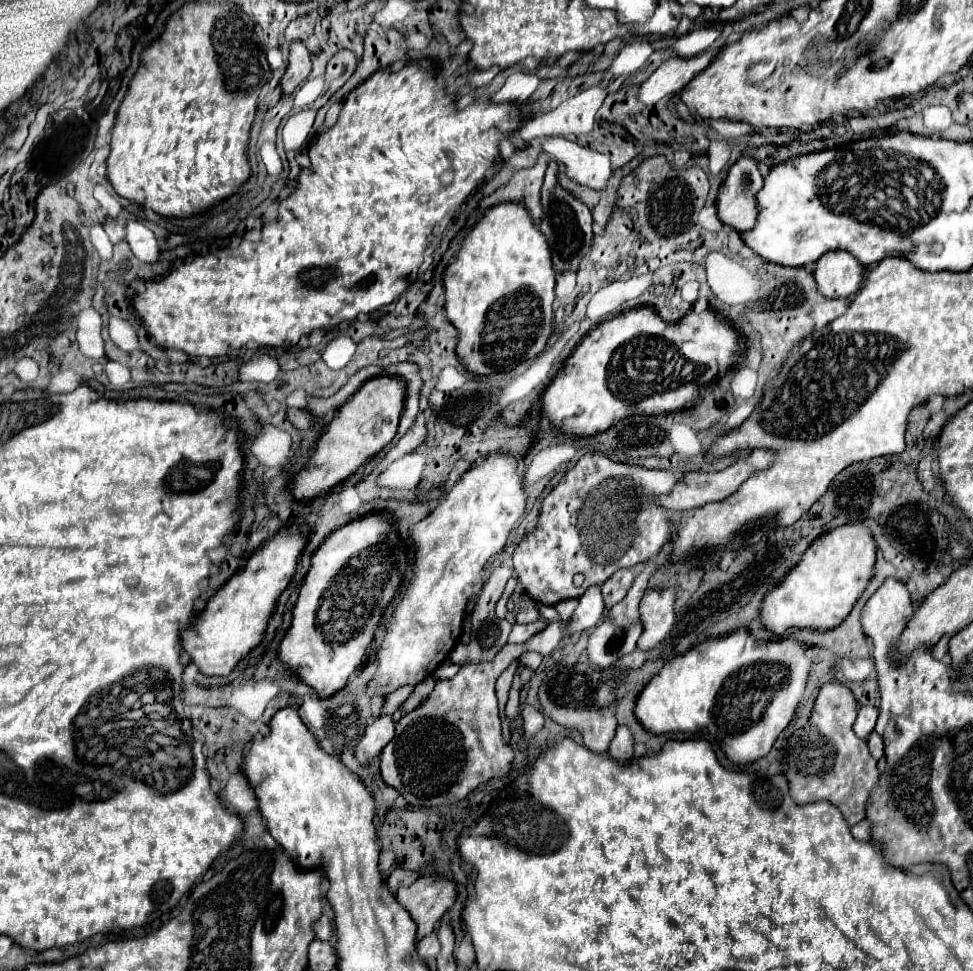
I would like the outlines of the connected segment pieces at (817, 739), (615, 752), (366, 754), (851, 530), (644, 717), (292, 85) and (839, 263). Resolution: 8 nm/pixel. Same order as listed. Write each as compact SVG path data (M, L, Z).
M839 682L823 684L809 718L809 730L815 730L819 736L805 736L805 728L797 730L789 738L785 756L781 760L781 772L787 778L791 798L797 804L829 800L843 812L849 826L865 818L867 798L879 780L877 760L869 754L867 742L853 732L857 710L859 704L849 688Z
M627 726L617 728L617 734L615 734L611 748L609 748L609 756L619 764L629 764L633 760L633 756L635 756L633 738L631 738L631 732Z
M379 716L369 728L365 730L365 736L357 744L357 760L361 766L367 766L375 756L381 754L381 750L391 742L395 734L395 724L391 716Z
M865 524L839 526L819 536L801 556L801 560L785 574L785 578L765 594L761 602L761 624L781 636L789 628L831 630L837 628L851 612L873 576L875 540Z
M731 632L727 636L705 640L667 662L663 670L643 688L635 706L635 716L647 732L657 736L667 732L705 732L733 764L751 764L769 754L777 736L791 722L803 696L811 664L813 660L807 656L807 646L795 638L757 642L749 632Z
M293 42L291 52L289 52L289 66L285 76L281 78L281 90L285 96L293 94L293 90L307 80L311 74L311 54L303 46L303 42Z
M833 250L817 260L813 276L819 294L825 298L849 298L861 288L863 270L847 250Z

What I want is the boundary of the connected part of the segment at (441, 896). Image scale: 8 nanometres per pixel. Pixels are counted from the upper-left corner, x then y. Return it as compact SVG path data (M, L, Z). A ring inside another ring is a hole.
M423 876L421 880L417 880L411 886L403 886L397 890L397 902L411 914L411 918L417 922L417 942L425 936L429 936L439 920L443 918L443 914L453 906L455 898L457 898L457 882L445 876Z

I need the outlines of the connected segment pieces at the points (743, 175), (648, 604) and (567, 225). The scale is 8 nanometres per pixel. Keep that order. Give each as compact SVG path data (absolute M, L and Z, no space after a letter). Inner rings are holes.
M749 156L739 158L727 174L727 180L719 188L717 210L719 220L735 232L747 232L755 226L759 208L757 192L763 188L763 176L757 162Z
M675 588L667 590L649 590L645 592L641 600L641 622L643 622L643 634L637 642L639 650L651 650L655 644L659 644L669 630L675 624Z
M551 162L545 172L545 182L541 188L541 204L545 208L545 216L541 220L541 232L549 242L551 254L553 254L553 268L557 274L563 272L577 272L581 260L587 256L591 244L593 244L593 218L589 208L577 200L573 194L563 190L557 182L557 164Z

